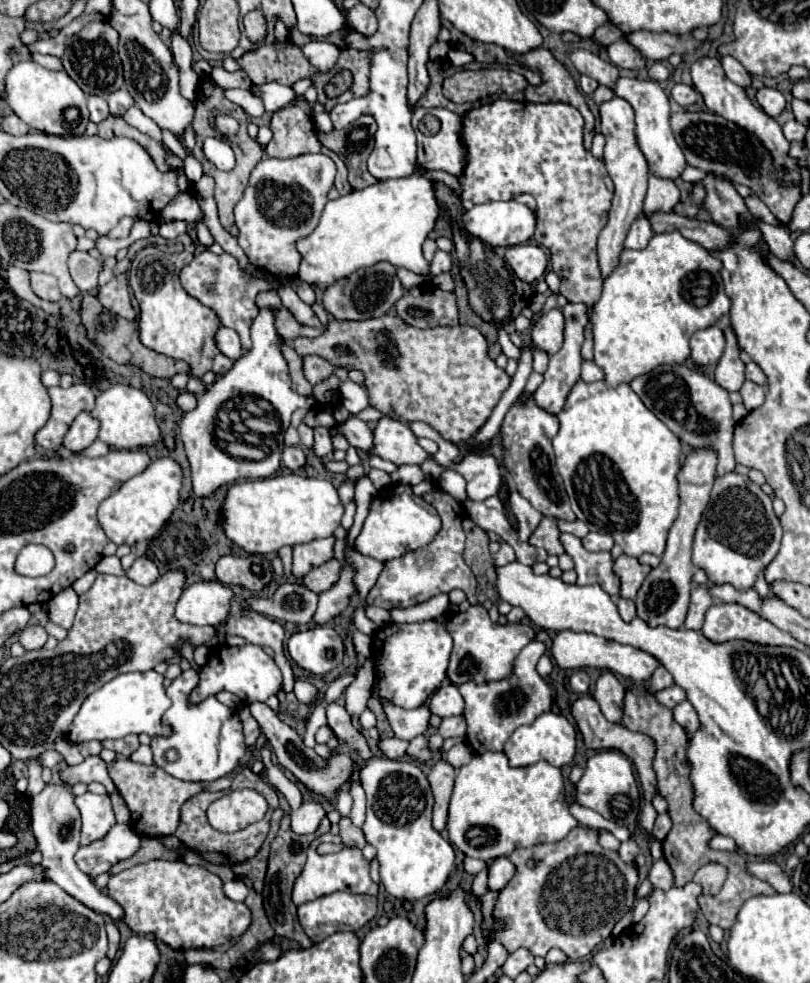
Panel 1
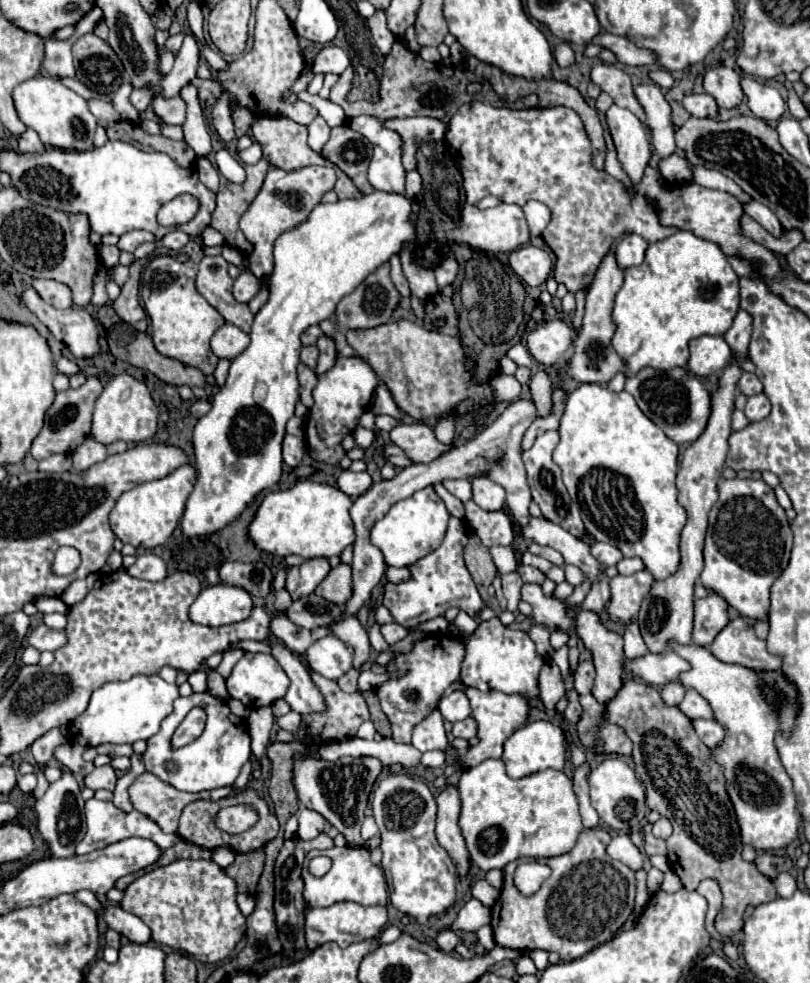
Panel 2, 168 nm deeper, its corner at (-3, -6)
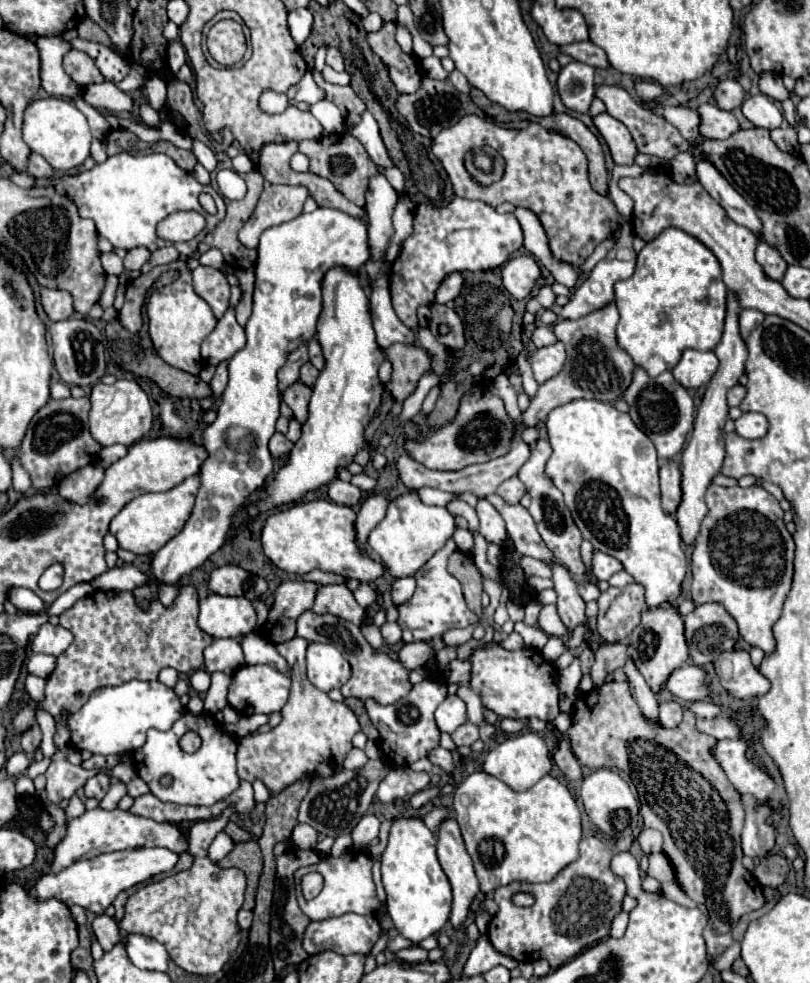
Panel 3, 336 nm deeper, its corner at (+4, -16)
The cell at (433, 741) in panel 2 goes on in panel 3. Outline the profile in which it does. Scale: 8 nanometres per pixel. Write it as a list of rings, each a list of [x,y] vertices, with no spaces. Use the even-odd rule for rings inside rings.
[[[437,746],[437,748],[433,748],[433,752],[429,752],[427,758],[429,758],[431,764],[441,766],[445,772],[449,772],[449,774],[453,772],[453,758],[451,758],[451,752],[449,750]]]

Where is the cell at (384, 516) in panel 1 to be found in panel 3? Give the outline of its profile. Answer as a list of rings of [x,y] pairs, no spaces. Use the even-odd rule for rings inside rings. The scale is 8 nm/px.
[[[407,492],[391,500],[387,516],[369,534],[369,548],[381,558],[393,578],[413,576],[453,534],[455,520],[447,508],[427,506],[417,492]]]

